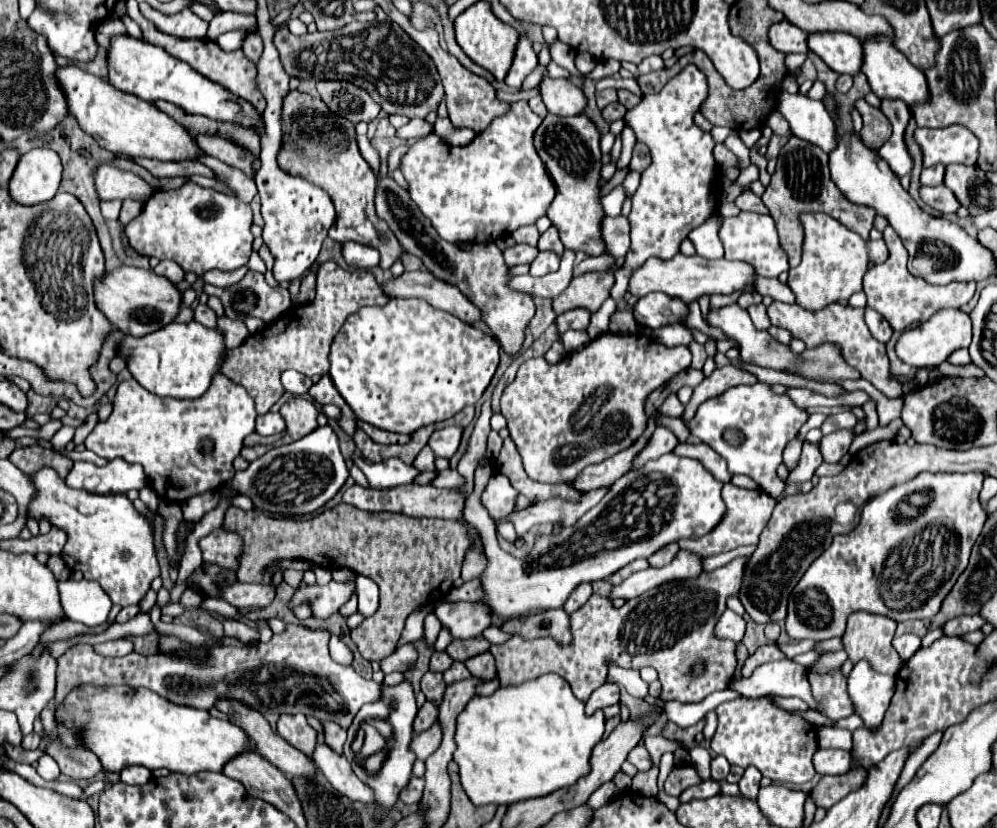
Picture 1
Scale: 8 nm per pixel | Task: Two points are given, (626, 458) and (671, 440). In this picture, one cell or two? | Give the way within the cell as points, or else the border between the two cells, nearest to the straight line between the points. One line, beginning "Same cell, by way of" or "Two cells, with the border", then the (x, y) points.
Two cells, with the border (634, 468), (638, 456), (647, 446), (651, 435), (655, 432), (656, 426)

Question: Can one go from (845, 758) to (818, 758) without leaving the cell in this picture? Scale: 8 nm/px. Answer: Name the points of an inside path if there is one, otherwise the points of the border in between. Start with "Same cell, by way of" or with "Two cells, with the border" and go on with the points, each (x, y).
Same cell, by way of (830, 767)

